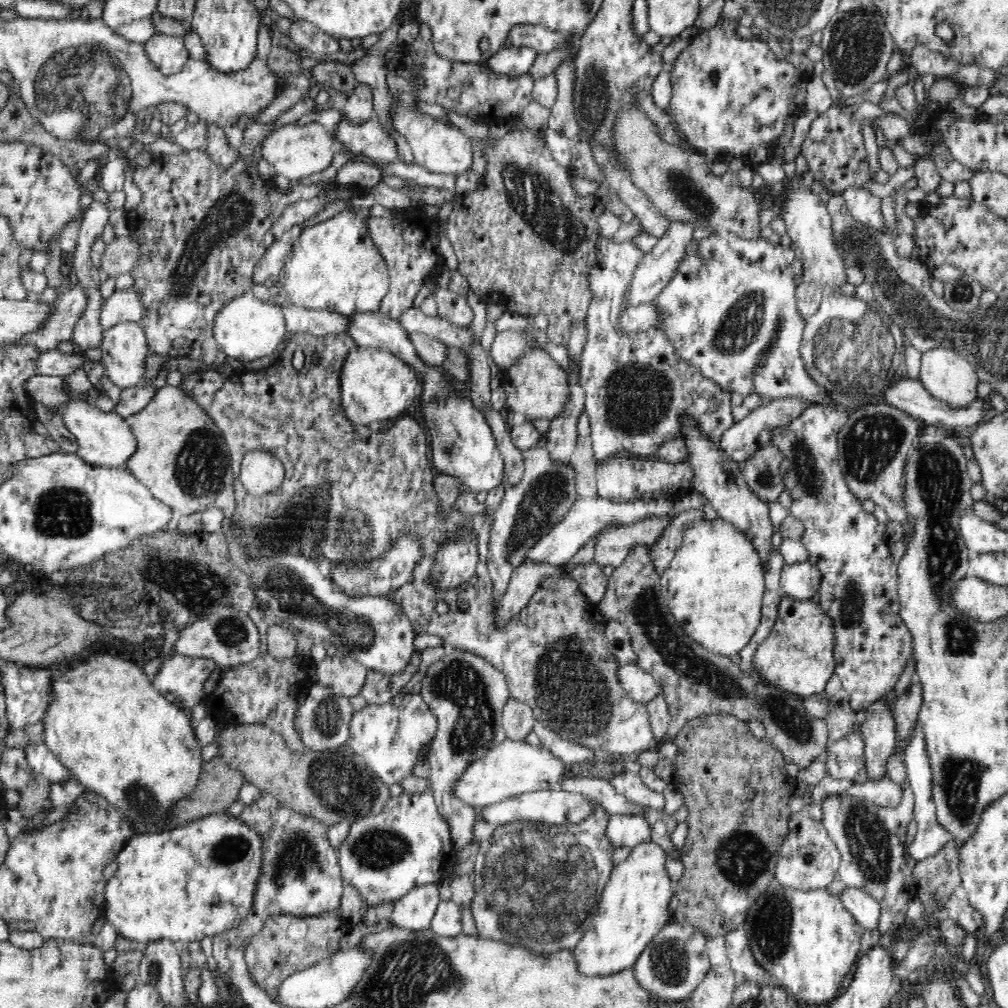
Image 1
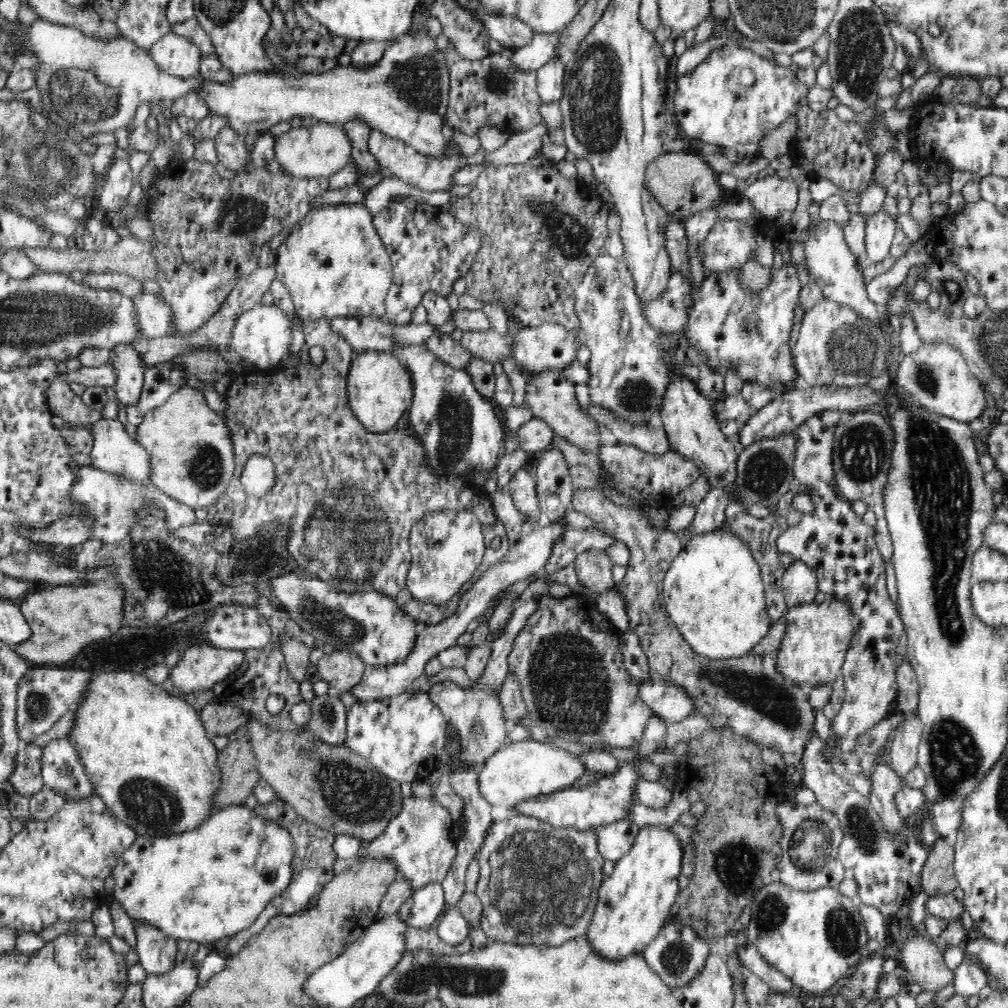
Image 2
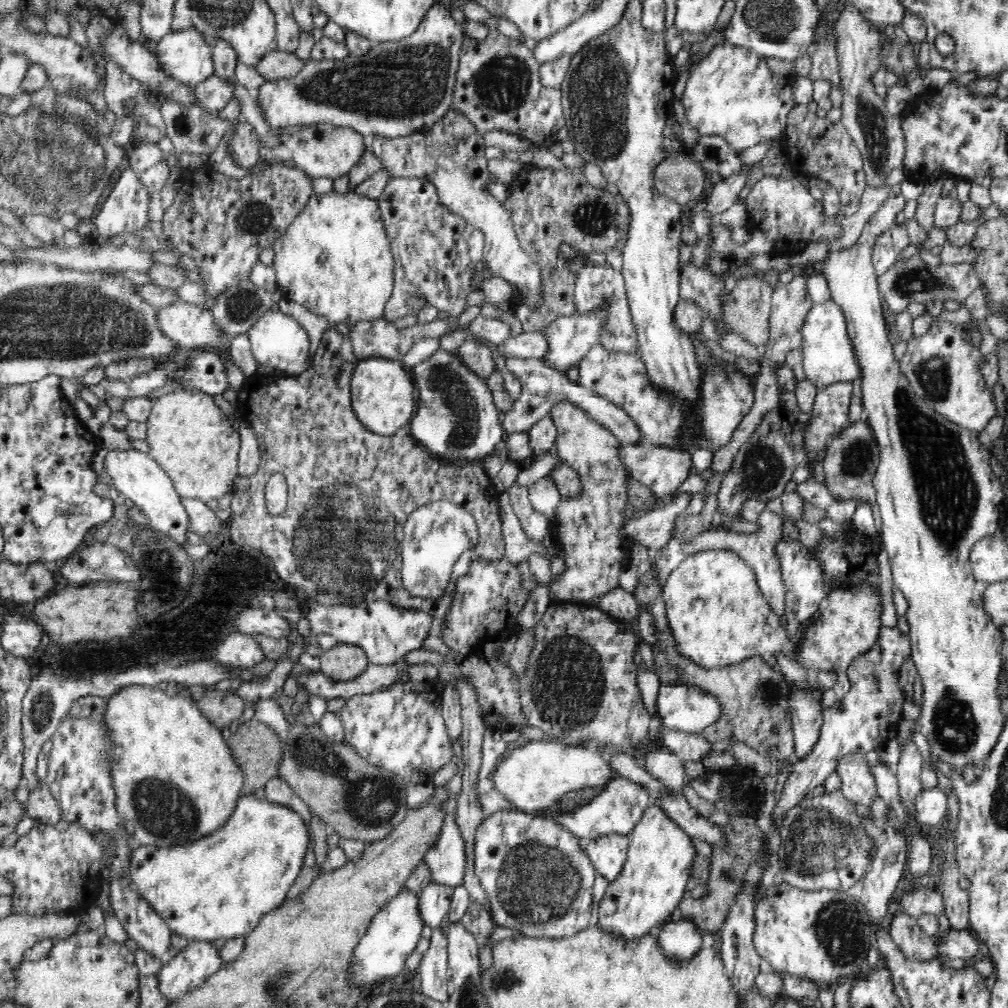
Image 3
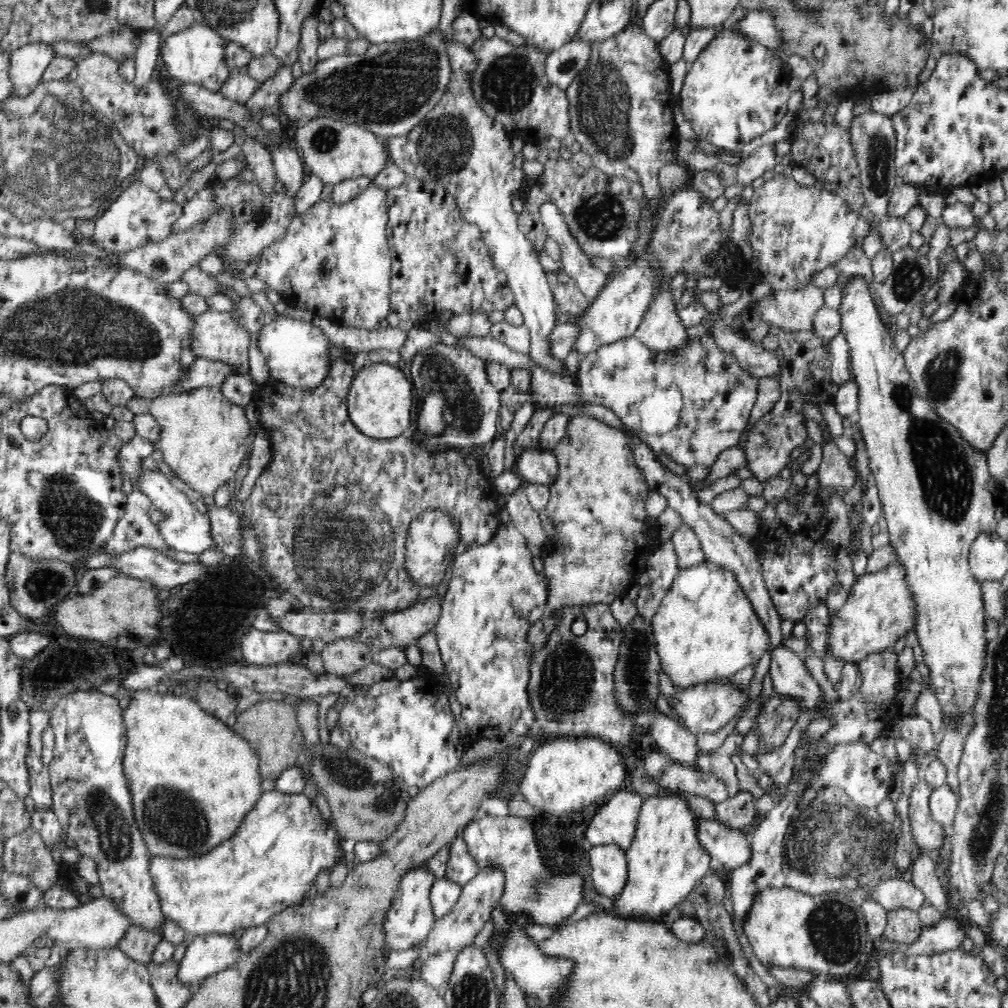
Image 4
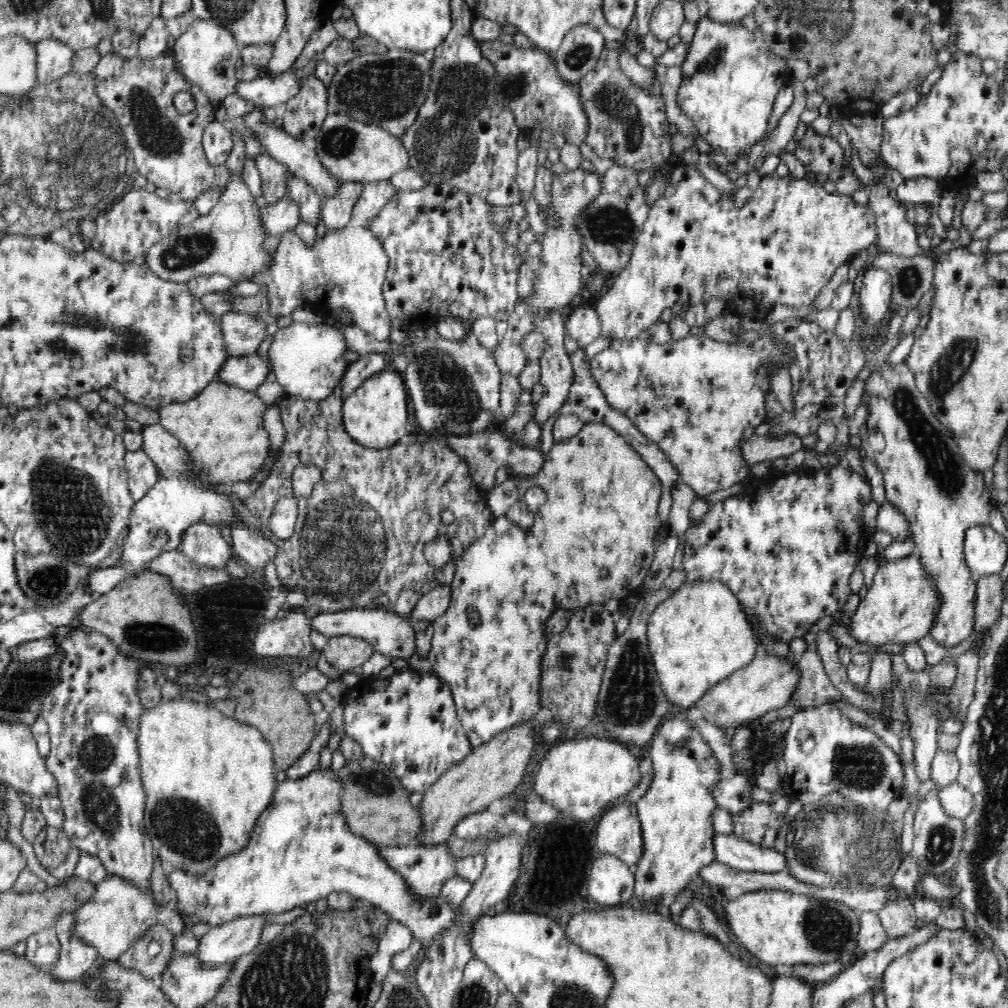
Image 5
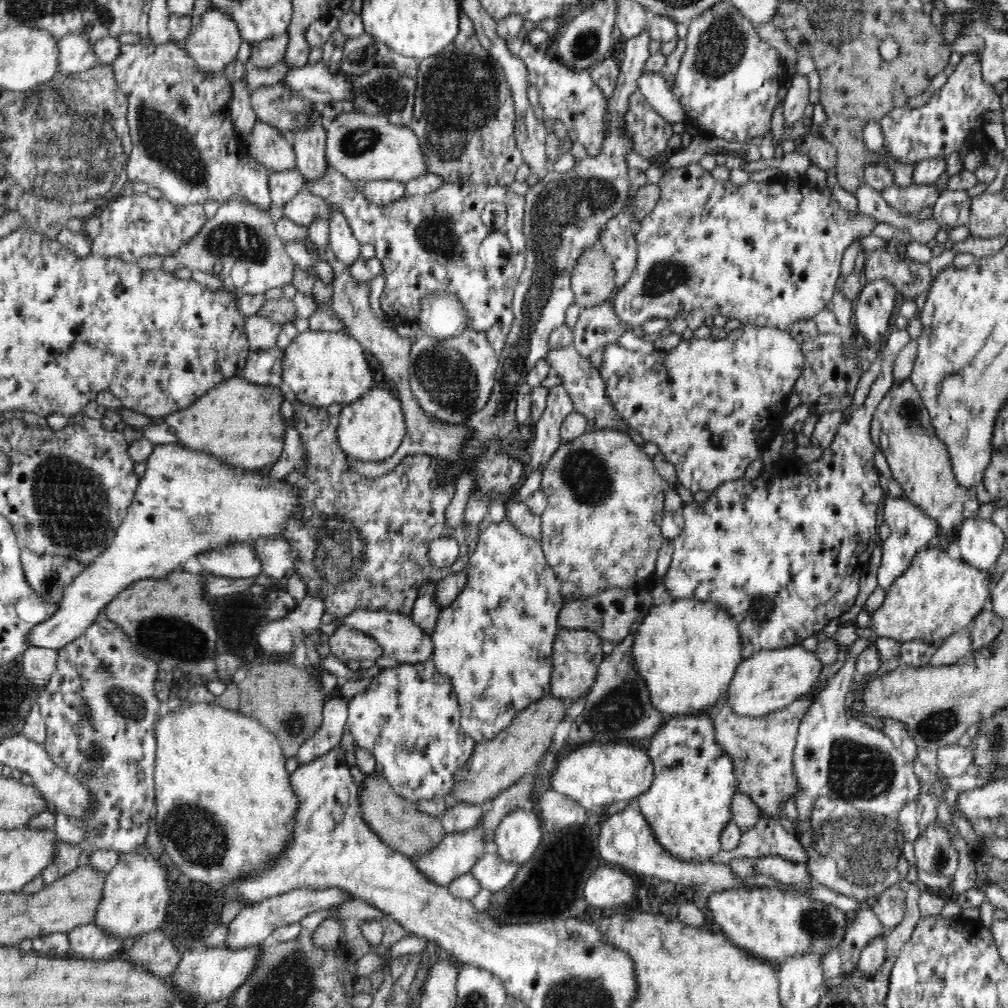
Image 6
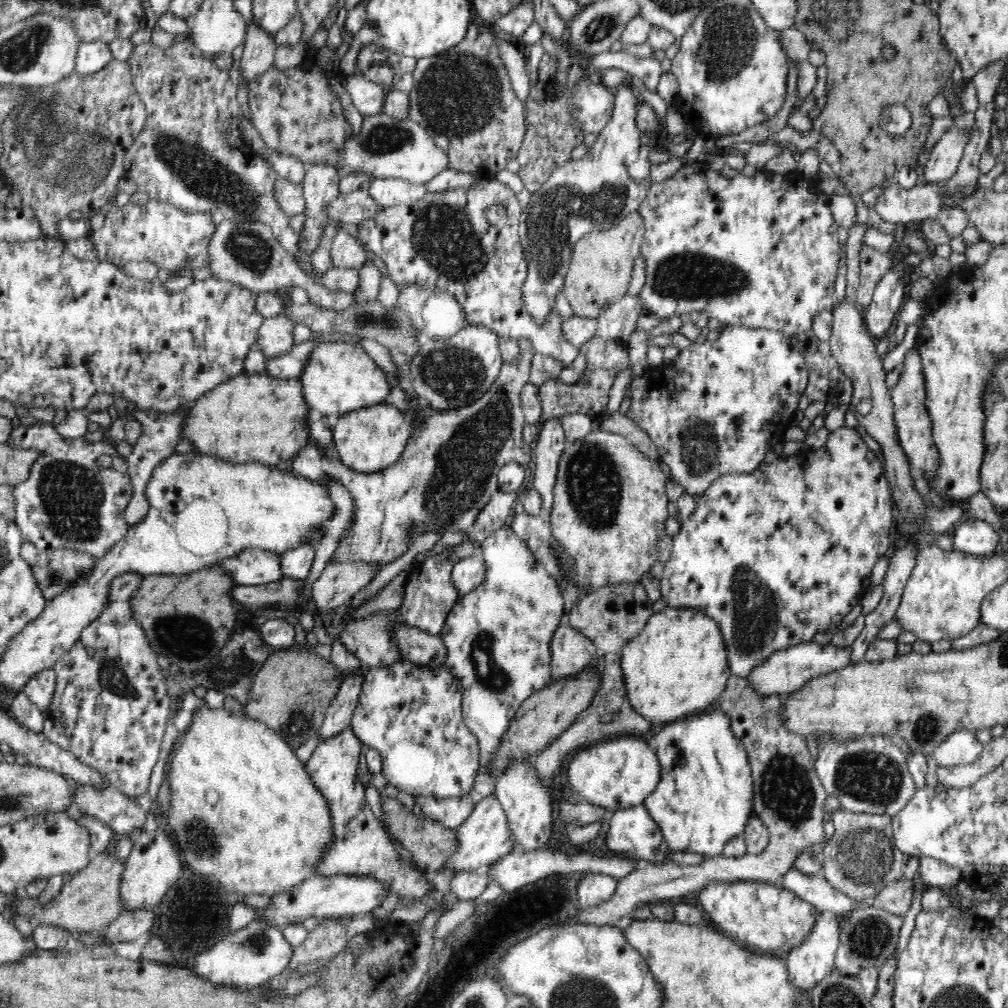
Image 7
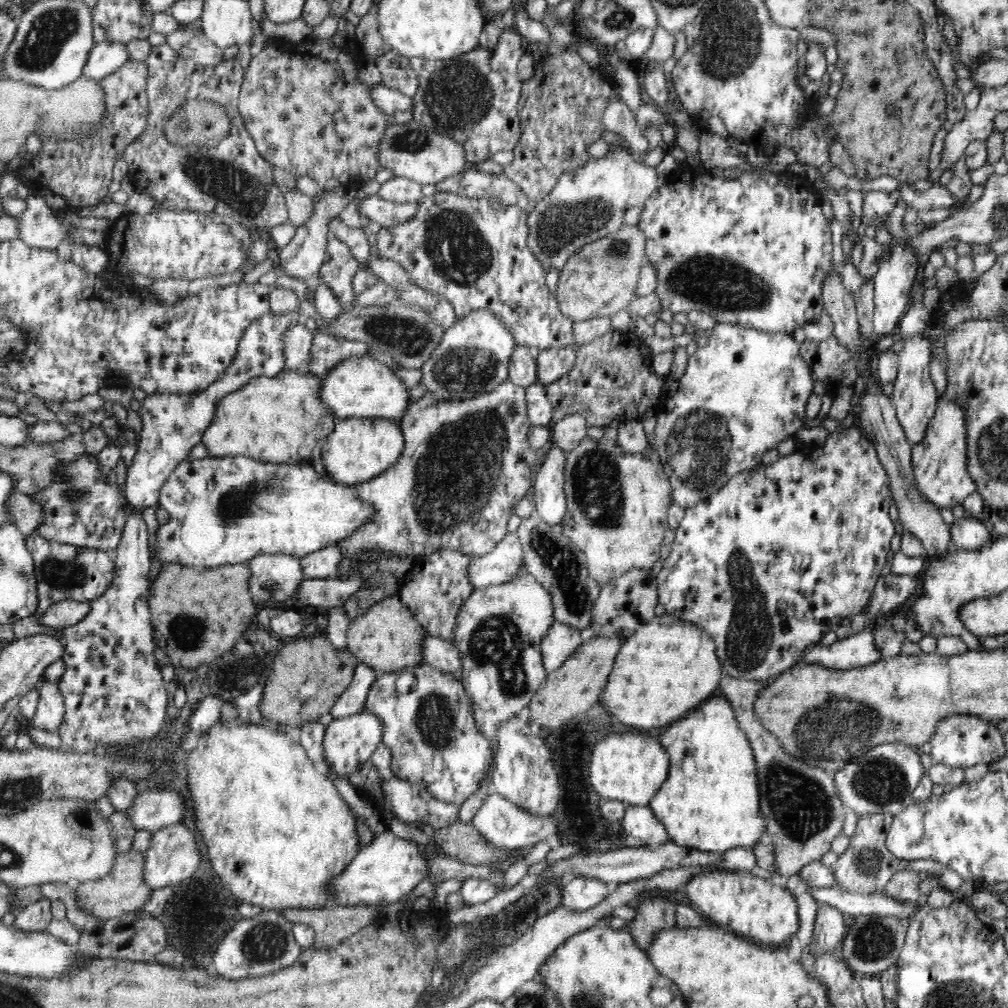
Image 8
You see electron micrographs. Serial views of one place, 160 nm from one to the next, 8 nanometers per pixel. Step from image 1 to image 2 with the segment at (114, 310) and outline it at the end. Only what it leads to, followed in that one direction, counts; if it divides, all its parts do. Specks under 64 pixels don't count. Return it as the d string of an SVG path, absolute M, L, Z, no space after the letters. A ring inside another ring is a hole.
M136 294L130 298L134 305L136 329L141 336L148 339L164 337L170 334L172 313L168 305L154 298L152 294Z

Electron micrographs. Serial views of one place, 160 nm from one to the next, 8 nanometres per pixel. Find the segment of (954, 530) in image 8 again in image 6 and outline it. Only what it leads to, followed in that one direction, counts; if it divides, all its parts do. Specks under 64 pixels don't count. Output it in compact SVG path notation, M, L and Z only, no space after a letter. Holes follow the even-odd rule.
M972 517L957 530L955 553L978 570L992 570L1003 551L1005 534L992 520Z

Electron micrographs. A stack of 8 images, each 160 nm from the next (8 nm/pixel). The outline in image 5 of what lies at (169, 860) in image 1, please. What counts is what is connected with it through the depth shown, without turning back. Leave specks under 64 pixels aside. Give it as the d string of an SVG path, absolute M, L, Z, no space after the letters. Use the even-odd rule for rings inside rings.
M316 768L298 780L284 780L273 792L272 806L258 818L246 848L219 860L209 871L204 872L204 876L184 874L182 869L174 870L168 876L170 886L178 898L178 908L193 920L208 922L216 927L235 920L236 916L280 914L326 898L333 891L344 892L360 897L364 903L378 905L378 909L388 913L390 920L408 927L423 948L428 948L436 936L444 935L444 932L457 924L460 918L459 906L446 902L441 894L432 899L413 896L404 877L381 858L378 845L351 831L346 816L341 812L342 791L344 785L340 779L336 779L332 769L324 772Z

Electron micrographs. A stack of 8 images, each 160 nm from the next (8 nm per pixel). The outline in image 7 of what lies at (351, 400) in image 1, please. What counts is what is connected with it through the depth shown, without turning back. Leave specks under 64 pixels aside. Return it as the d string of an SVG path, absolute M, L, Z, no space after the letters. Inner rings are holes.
M386 403L342 415L331 435L332 449L340 462L356 473L370 474L396 464L404 452L411 432L407 416L395 406Z

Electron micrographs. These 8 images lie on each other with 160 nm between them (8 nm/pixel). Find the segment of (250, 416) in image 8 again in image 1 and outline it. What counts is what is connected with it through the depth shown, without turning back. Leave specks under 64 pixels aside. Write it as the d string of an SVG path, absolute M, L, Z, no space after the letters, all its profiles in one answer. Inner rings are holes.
M166 385L153 394L140 412L123 418L137 442L135 451L125 460L125 470L178 517L213 508L231 469L229 450L221 430L178 387Z

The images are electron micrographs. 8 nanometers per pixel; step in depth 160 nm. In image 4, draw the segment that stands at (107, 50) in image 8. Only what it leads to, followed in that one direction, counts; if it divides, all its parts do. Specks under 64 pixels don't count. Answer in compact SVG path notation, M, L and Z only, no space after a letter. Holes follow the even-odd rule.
M48 43L24 45L9 53L11 94L24 96L39 86L42 72L54 56L54 50Z

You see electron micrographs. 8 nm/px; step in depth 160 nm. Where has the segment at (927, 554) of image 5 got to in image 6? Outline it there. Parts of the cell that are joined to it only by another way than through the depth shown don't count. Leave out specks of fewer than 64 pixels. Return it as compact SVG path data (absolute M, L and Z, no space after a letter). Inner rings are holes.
M908 378L888 388L888 408L880 404L871 420L871 437L877 449L886 456L892 476L900 482L910 502L936 520L939 534L946 536L951 528L959 528L963 520L976 517L980 503L975 488L960 487L952 471L946 445L936 437L930 415L923 406L916 385Z

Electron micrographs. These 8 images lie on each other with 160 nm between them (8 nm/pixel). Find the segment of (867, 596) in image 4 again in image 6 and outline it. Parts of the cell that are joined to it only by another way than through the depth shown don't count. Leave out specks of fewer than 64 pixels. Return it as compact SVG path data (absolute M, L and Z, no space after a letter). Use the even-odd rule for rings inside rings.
M924 548L918 551L911 560L911 565L905 570L903 575L900 575L892 584L891 587L885 592L885 598L878 610L874 612L871 617L874 620L874 632L876 632L876 637L885 636L886 638L893 638L898 642L908 642L911 640L919 640L925 642L929 645L938 645L944 638L958 633L964 629L968 629L973 620L980 614L981 610L985 607L988 607L988 598L991 592L992 586L994 586L996 580L993 578L993 571L984 571L978 570L973 566L970 566L968 563L965 563L962 558L959 557L956 553L942 551L938 548Z

